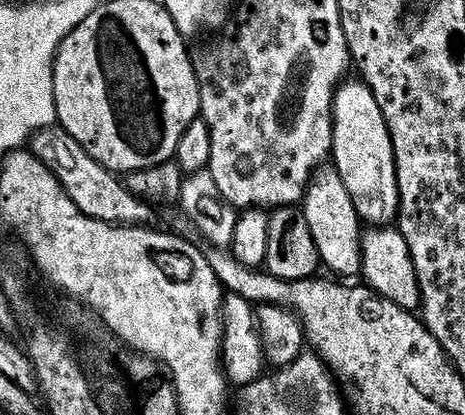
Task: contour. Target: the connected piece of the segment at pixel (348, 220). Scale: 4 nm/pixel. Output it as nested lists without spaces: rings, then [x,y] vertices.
[[[325,168],[316,175],[315,181],[305,191],[303,213],[307,228],[311,228],[311,236],[315,236],[315,248],[319,248],[324,269],[334,270],[338,274],[334,275],[341,280],[356,279],[353,277],[361,274],[363,223],[351,200],[351,192],[347,192],[336,169]]]

